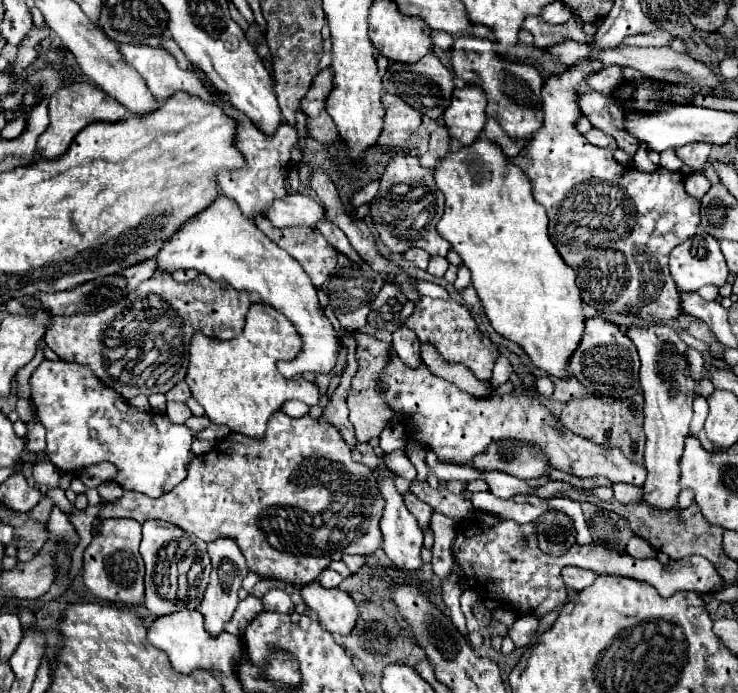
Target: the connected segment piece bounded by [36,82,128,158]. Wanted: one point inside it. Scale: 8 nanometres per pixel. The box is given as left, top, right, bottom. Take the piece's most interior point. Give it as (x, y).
(71, 108)

